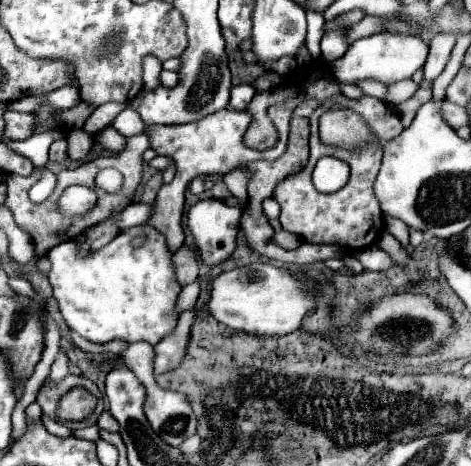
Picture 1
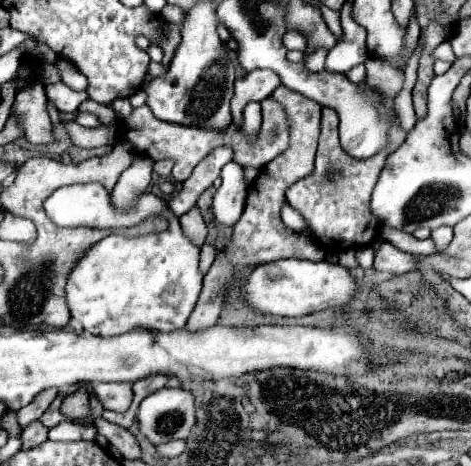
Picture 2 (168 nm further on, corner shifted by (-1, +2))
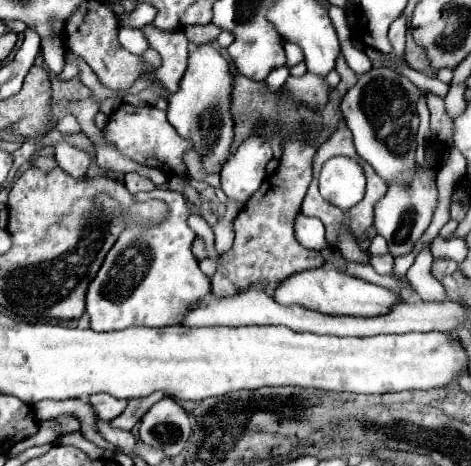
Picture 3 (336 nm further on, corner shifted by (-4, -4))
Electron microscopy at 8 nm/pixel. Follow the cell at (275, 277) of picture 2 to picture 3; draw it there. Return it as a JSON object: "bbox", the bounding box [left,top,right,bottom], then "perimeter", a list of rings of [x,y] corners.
{"bbox":[274,265,402,317],"perimeter":[[[322,265],[318,269],[292,275],[292,279],[284,281],[276,289],[274,299],[278,303],[296,303],[296,305],[302,305],[302,307],[308,307],[308,309],[314,309],[314,311],[320,311],[326,315],[354,315],[354,317],[386,315],[396,303],[402,303],[400,295],[396,295],[394,291],[374,285],[374,283],[368,283],[358,277],[344,275],[330,265]]]}

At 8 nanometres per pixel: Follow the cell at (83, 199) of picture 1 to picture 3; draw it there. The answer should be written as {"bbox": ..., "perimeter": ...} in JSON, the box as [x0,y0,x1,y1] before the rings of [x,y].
{"bbox":[86,189,210,331],"perimeter":[[[154,189],[136,193],[134,199],[162,199],[168,203],[168,215],[158,225],[140,225],[136,221],[120,233],[96,279],[86,293],[86,313],[94,331],[116,331],[132,325],[166,327],[180,325],[180,315],[188,303],[196,303],[200,295],[210,291],[210,279],[200,271],[192,255],[194,231],[188,227],[190,209],[182,193],[170,189]]]}

